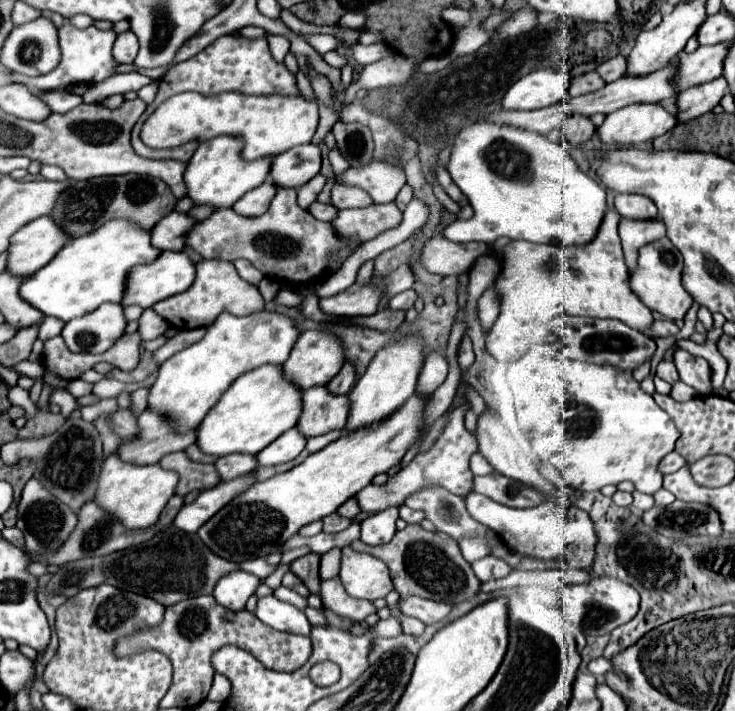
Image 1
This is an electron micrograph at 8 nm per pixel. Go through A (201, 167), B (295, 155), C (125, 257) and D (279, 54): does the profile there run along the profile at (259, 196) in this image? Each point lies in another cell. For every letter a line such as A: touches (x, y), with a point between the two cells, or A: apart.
A: touches (248, 191)
B: touches (273, 183)
C: apart
D: apart

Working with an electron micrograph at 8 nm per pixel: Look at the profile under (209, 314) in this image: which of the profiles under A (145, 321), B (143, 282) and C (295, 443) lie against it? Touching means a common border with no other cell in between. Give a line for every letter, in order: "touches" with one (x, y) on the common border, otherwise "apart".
A: touches (161, 317)
B: touches (180, 292)
C: apart

